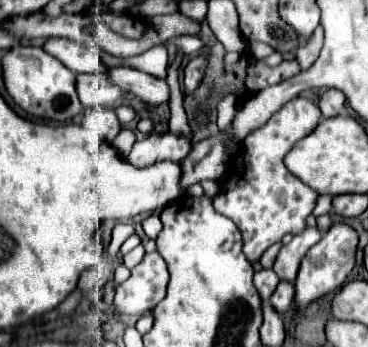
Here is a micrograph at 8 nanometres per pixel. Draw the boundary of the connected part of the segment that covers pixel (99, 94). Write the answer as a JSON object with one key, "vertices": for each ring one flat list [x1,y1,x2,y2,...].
{"vertices":[[78,74,76,76,78,96,86,108,114,108,122,98,122,88,104,80,100,74]]}

